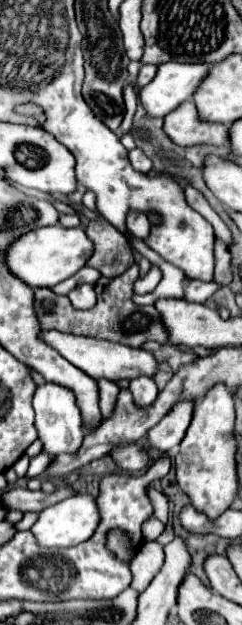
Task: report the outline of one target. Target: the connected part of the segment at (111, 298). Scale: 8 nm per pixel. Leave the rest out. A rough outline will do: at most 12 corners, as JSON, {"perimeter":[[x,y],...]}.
{"perimeter":[[138,264],[101,277],[98,304],[76,310],[68,296],[34,290],[44,330],[140,348],[170,346],[156,314],[132,304]]}

